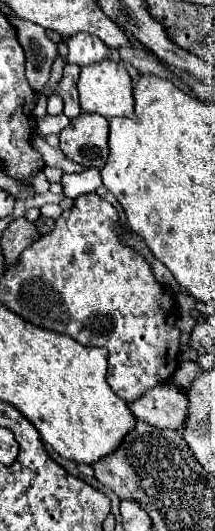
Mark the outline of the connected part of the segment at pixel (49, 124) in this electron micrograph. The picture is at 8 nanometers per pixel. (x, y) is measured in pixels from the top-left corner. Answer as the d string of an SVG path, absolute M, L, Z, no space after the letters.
M60 114L60 116L46 116L42 120L38 120L36 124L36 132L38 136L46 136L46 134L60 134L64 126L68 126L70 118L66 114Z

